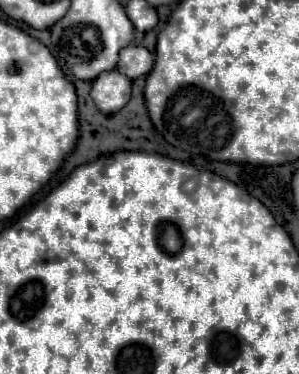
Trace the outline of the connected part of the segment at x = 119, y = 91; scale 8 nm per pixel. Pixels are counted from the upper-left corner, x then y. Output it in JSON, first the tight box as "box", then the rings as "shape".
{"box":[91,70,131,114],"shape":[[[117,70],[101,74],[93,82],[91,98],[103,114],[115,114],[131,98],[131,80],[123,74],[119,74]]]}

